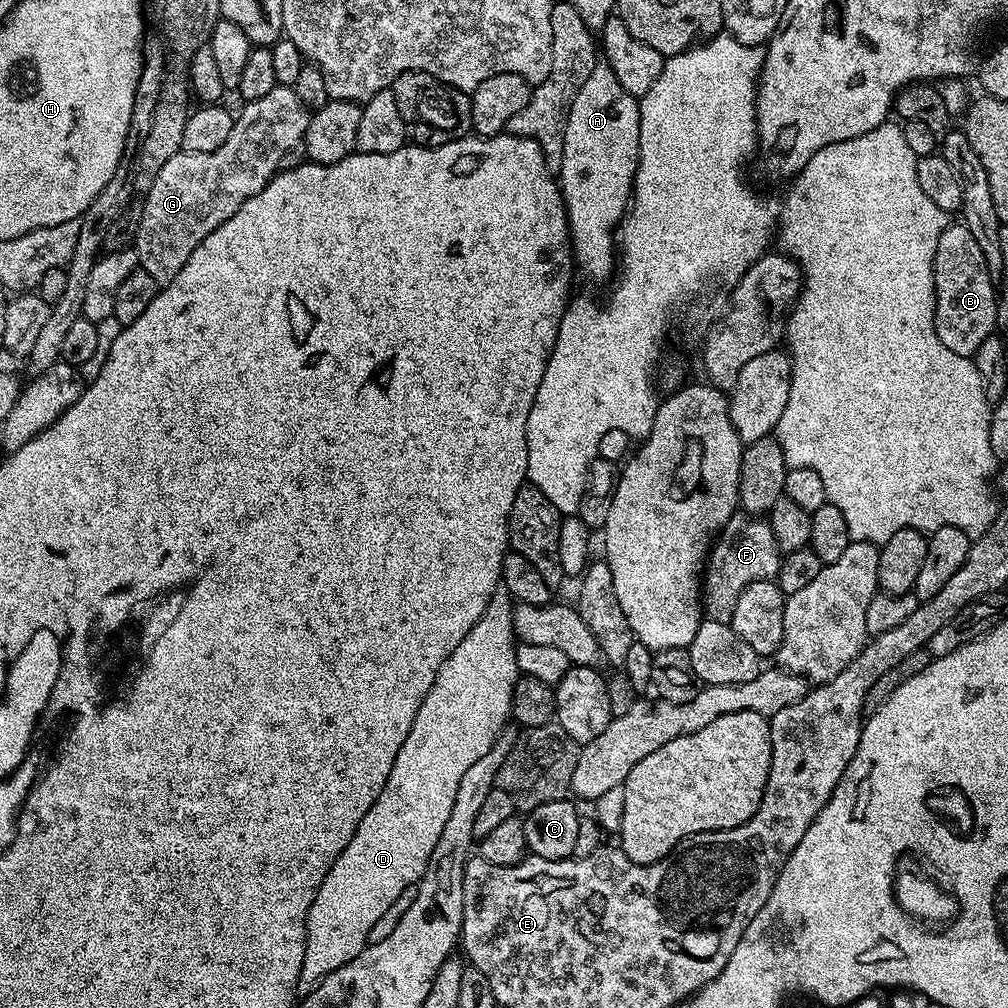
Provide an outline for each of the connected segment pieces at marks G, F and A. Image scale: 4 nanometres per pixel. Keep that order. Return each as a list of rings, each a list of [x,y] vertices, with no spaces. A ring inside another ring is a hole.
[[[277,86],[270,90],[270,94],[266,94],[266,98],[247,101],[243,107],[240,116],[238,112],[233,119],[230,138],[226,138],[226,142],[222,142],[218,150],[210,154],[194,154],[181,150],[174,154],[174,158],[170,158],[170,162],[166,162],[166,166],[158,170],[158,178],[154,178],[150,190],[143,197],[144,209],[134,247],[140,259],[140,267],[146,270],[146,274],[150,274],[150,278],[154,278],[156,284],[163,286],[170,283],[178,270],[186,266],[186,258],[190,258],[190,254],[198,250],[202,238],[218,230],[218,226],[222,226],[226,218],[234,215],[238,206],[246,202],[246,198],[254,198],[258,190],[268,185],[269,180],[285,163],[283,160],[287,158],[291,148],[301,147],[310,112],[298,98],[295,87]]]
[[[751,514],[731,516],[716,537],[702,573],[703,615],[714,622],[731,624],[742,590],[746,590],[750,582],[775,580],[781,559],[780,541],[767,519]]]
[[[597,62],[590,70],[590,78],[582,82],[582,90],[574,98],[564,127],[562,166],[558,173],[560,192],[564,195],[564,209],[568,212],[568,233],[572,235],[572,255],[575,263],[588,276],[604,280],[613,275],[618,264],[618,248],[612,244],[612,231],[625,219],[630,207],[632,183],[640,161],[640,101],[626,90],[606,62]]]

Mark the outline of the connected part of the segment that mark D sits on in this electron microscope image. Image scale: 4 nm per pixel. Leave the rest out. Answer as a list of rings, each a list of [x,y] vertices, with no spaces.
[[[503,586],[497,588],[486,610],[482,610],[482,618],[478,618],[470,634],[454,646],[454,654],[442,662],[438,678],[434,678],[434,686],[430,686],[430,694],[426,694],[418,716],[414,718],[414,726],[408,728],[406,742],[402,742],[402,750],[398,750],[398,758],[394,758],[394,770],[390,770],[382,794],[378,794],[374,806],[366,810],[366,818],[358,822],[350,846],[346,846],[334,866],[330,866],[314,897],[314,906],[310,906],[304,927],[306,958],[302,958],[302,974],[296,983],[296,991],[301,997],[311,994],[334,970],[358,958],[369,945],[368,935],[374,930],[374,922],[390,910],[402,890],[419,884],[428,868],[430,854],[434,854],[434,846],[438,846],[438,838],[442,838],[446,818],[450,818],[454,794],[458,794],[458,781],[482,754],[486,754],[486,750],[490,750],[490,746],[494,746],[498,734],[509,723],[514,686],[521,675],[516,661],[517,634],[512,628],[513,607],[512,595]]]

